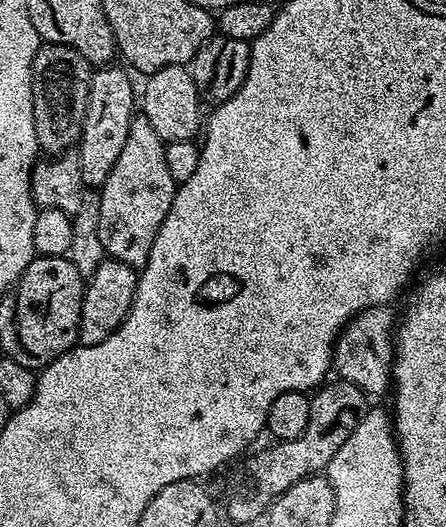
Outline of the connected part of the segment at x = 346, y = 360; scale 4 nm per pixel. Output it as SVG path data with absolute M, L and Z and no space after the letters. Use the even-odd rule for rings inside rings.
M386 304L362 310L348 321L336 338L334 349L334 372L337 377L358 386L369 397L375 398L389 391L392 383L392 362L394 359L394 329L398 316Z

